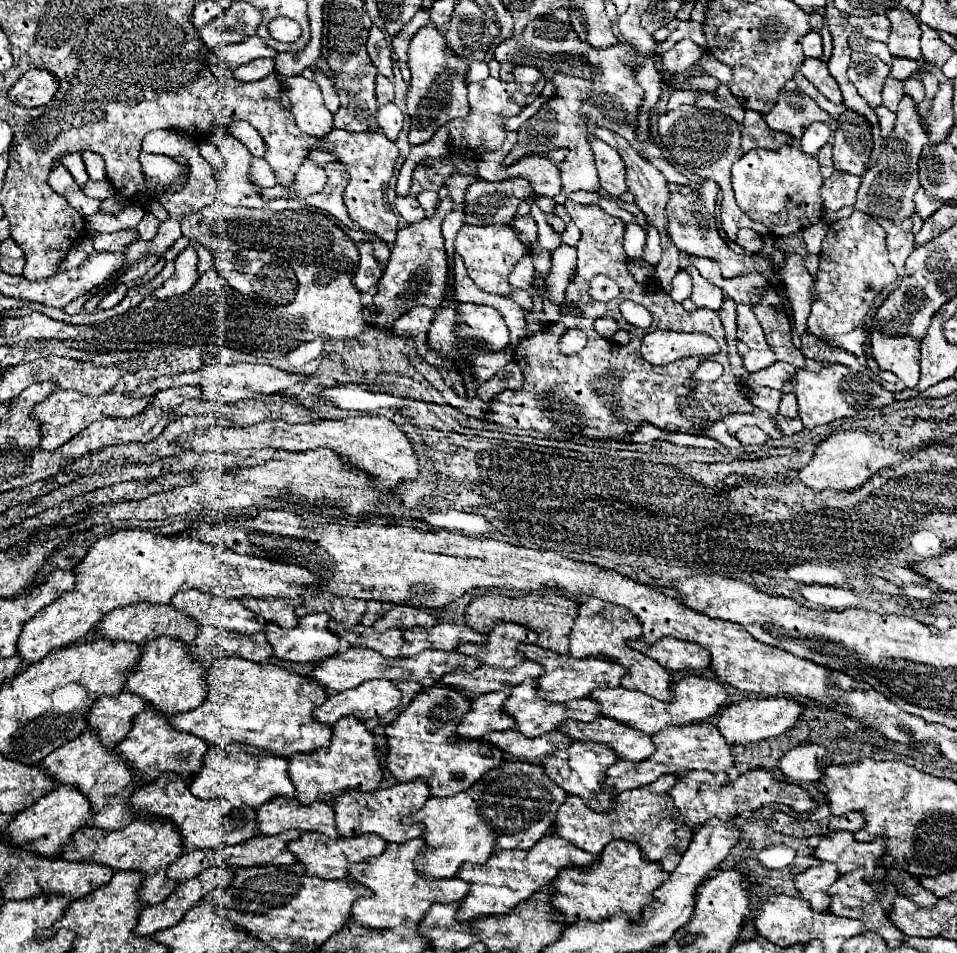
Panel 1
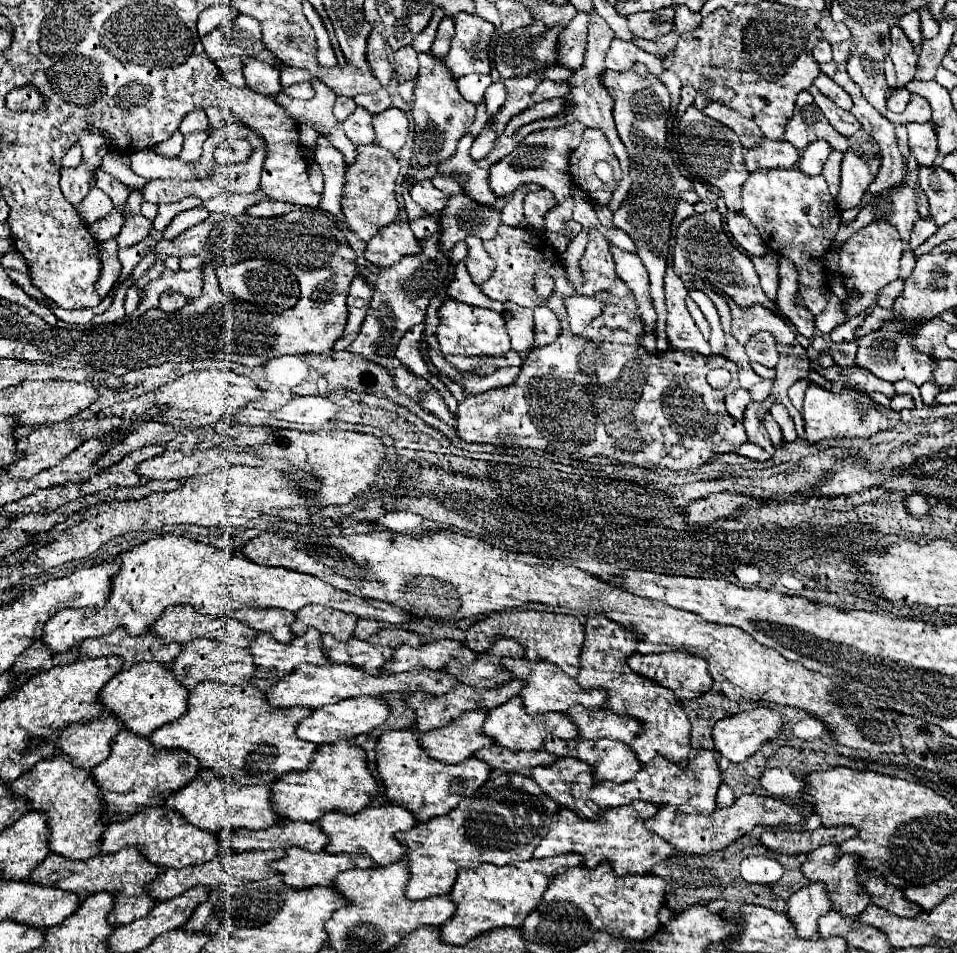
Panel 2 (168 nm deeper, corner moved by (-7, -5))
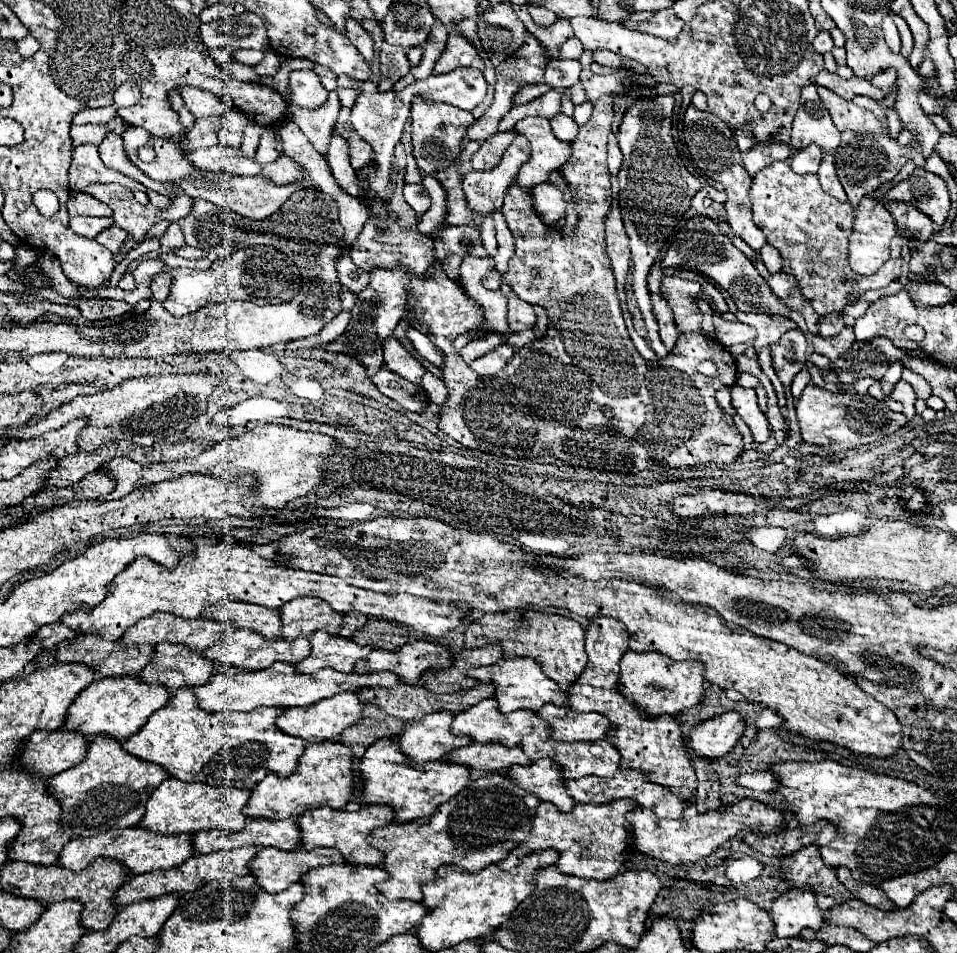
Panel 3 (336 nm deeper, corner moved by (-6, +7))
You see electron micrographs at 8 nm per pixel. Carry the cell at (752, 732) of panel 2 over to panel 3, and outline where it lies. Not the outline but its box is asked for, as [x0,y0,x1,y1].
[688,711,746,757]

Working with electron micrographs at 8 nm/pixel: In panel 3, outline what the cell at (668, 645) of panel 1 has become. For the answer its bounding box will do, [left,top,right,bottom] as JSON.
[620,651,706,715]

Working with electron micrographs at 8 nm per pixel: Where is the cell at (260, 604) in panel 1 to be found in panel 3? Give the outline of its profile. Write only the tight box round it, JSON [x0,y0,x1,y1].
[202,601,282,639]

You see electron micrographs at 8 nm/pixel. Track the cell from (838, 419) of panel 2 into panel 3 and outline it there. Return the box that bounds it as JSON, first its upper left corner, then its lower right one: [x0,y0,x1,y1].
[796,383,908,455]

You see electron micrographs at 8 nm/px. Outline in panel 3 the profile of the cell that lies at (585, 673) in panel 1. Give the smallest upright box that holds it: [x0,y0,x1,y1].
[466,657,568,713]

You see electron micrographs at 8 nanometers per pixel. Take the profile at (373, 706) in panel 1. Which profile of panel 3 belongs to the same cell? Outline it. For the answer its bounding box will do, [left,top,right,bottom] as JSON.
[276,691,364,743]

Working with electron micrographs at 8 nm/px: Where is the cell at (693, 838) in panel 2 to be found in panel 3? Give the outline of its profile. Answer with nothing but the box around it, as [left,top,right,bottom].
[626,799,784,865]

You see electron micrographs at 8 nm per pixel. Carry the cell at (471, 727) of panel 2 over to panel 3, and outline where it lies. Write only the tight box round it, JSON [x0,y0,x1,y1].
[398,711,472,763]

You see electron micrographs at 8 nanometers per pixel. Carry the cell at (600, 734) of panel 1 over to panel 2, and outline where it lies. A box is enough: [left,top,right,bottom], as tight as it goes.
[543,737,641,783]

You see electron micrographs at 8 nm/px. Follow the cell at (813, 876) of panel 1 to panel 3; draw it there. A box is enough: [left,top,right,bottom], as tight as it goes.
[770,889,824,937]

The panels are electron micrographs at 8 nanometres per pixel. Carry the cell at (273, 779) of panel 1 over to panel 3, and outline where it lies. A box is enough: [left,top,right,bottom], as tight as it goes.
[140,779,252,833]

